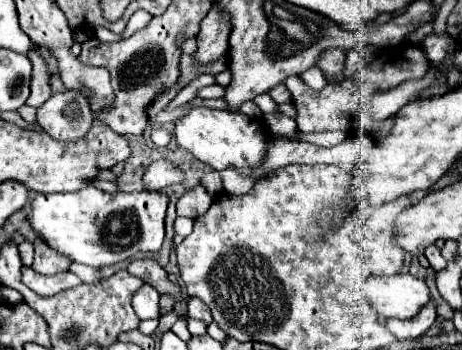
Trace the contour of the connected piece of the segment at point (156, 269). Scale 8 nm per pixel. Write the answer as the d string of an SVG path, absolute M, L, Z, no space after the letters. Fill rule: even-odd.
M137 259L137 261L131 261L127 271L135 277L141 277L145 279L145 283L149 283L151 287L155 287L161 295L163 293L169 293L175 297L175 301L181 297L179 295L179 285L173 285L169 279L167 279L167 273L165 269L155 261L155 259Z

